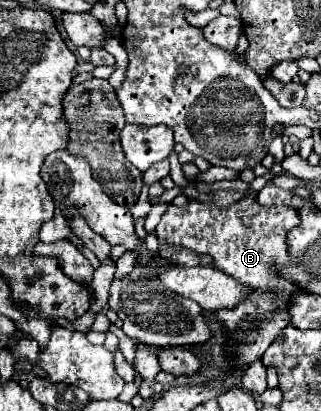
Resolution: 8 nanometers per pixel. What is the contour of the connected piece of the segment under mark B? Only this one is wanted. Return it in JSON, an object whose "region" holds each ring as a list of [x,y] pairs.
{"region":[[[249,194],[229,210],[219,210],[195,200],[189,200],[187,208],[171,204],[157,226],[159,242],[185,246],[199,254],[209,254],[213,258],[213,268],[237,278],[243,284],[255,286],[255,292],[243,300],[241,306],[235,310],[217,312],[217,318],[223,322],[223,326],[227,326],[225,330],[231,340],[231,344],[225,348],[235,354],[239,364],[251,364],[259,360],[269,344],[281,334],[281,330],[289,326],[289,296],[301,290],[289,280],[277,278],[271,266],[283,266],[289,262],[285,238],[297,224],[297,210],[289,206],[261,206],[255,200],[255,194]]]}

